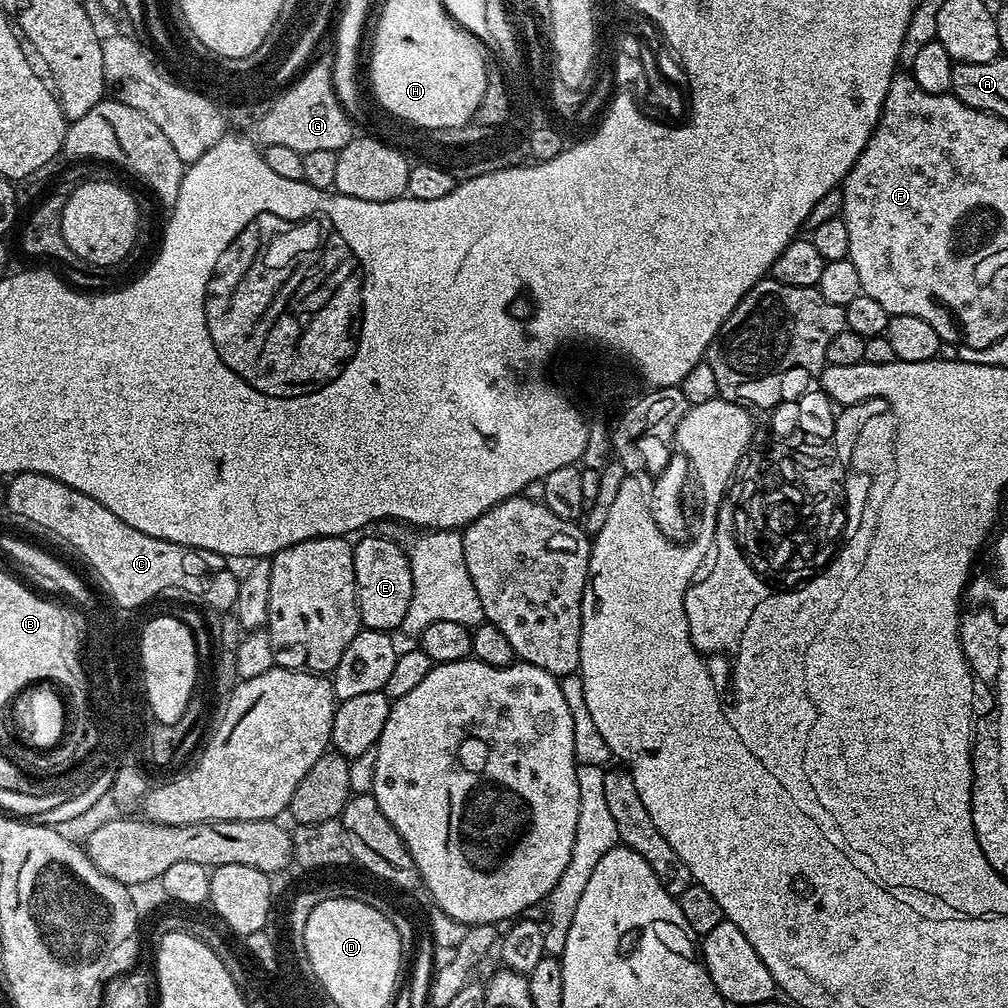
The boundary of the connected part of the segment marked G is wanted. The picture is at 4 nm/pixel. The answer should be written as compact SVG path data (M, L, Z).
M313 59L284 88L279 94L279 104L269 112L268 116L263 117L262 122L258 122L254 127L256 133L255 139L264 146L287 146L290 150L298 150L302 154L310 150L330 150L331 152L339 152L341 148L346 147L354 138L352 132L353 117L344 112L342 105L339 104L338 98L335 96L334 82L331 76L331 59L324 60Z

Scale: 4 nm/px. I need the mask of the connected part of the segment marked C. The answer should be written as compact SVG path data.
M20 472L7 481L6 489L6 504L14 515L21 516L22 519L29 520L30 523L37 524L38 527L45 528L56 536L61 536L70 547L77 548L84 555L85 562L96 571L97 578L104 583L105 590L112 595L110 600L113 605L123 603L128 610L132 610L136 608L139 600L147 600L150 593L157 590L172 592L177 590L176 588L197 596L201 600L199 601L201 605L209 604L212 608L224 608L224 610L231 609L238 598L240 581L237 573L234 574L228 569L229 561L217 552L187 548L181 544L166 542L162 538L150 538L150 534L142 534L142 530L134 530L134 526L126 526L126 522L122 522L118 514L110 514L110 510L106 510L102 502L37 472Z

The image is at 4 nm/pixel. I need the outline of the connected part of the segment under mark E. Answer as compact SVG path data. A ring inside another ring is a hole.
M364 536L355 541L354 582L356 583L356 605L360 611L360 622L364 628L373 628L379 632L391 633L392 628L399 629L406 618L406 610L410 610L410 594L414 590L414 578L410 574L408 553L399 543L387 540L384 536Z

